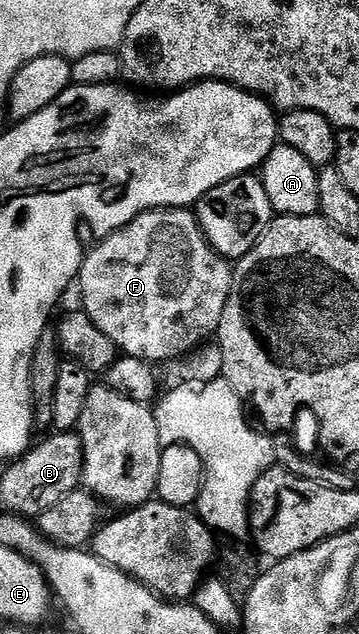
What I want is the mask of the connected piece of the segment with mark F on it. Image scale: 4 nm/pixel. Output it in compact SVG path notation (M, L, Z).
M163 208L157 212L145 212L97 243L91 252L89 249L85 253L76 281L77 287L82 287L82 300L86 303L83 304L84 310L96 326L110 330L135 328L138 337L134 344L138 347L137 355L142 358L174 356L177 352L186 354L217 333L234 274L231 261L206 241L193 211Z

